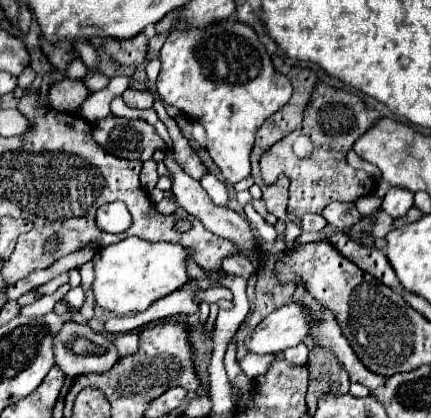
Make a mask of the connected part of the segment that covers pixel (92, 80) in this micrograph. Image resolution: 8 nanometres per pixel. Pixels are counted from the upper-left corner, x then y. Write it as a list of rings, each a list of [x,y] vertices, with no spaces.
[[[88,70],[84,79],[84,84],[88,89],[95,92],[105,88],[110,82],[110,78],[95,70]]]

